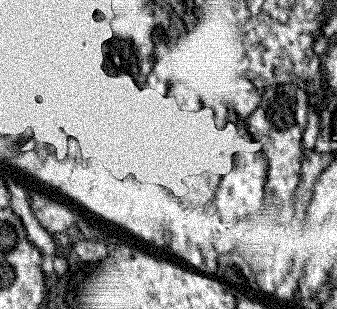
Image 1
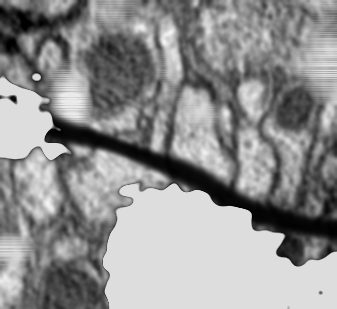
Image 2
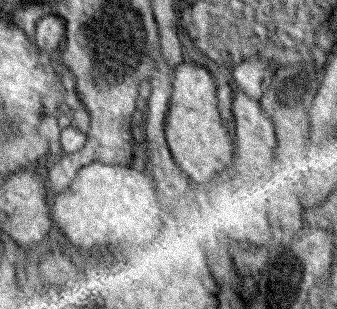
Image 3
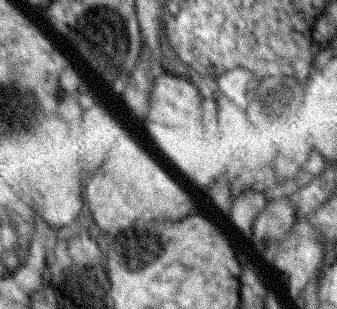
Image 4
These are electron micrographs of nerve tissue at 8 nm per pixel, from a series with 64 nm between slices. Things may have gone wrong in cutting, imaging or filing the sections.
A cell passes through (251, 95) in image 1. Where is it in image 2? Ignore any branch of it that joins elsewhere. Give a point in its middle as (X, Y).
(257, 97)

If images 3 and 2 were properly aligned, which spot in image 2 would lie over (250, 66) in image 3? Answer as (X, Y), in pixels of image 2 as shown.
(254, 78)

